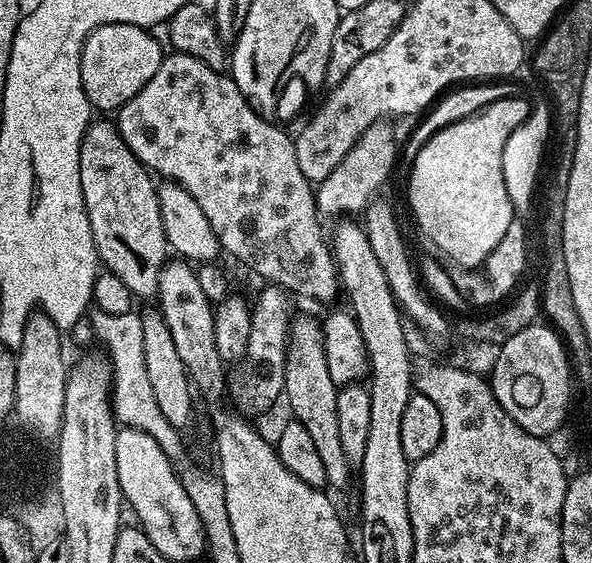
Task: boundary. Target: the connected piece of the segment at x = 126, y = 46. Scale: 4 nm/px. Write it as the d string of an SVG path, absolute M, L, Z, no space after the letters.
M95 27L90 34L87 43L82 47L82 84L86 90L86 96L91 108L102 111L117 112L119 107L125 105L135 91L139 91L152 77L156 69L160 69L164 58L164 50L153 39L151 32L144 27L131 27L128 33L122 29L111 29L110 27Z

